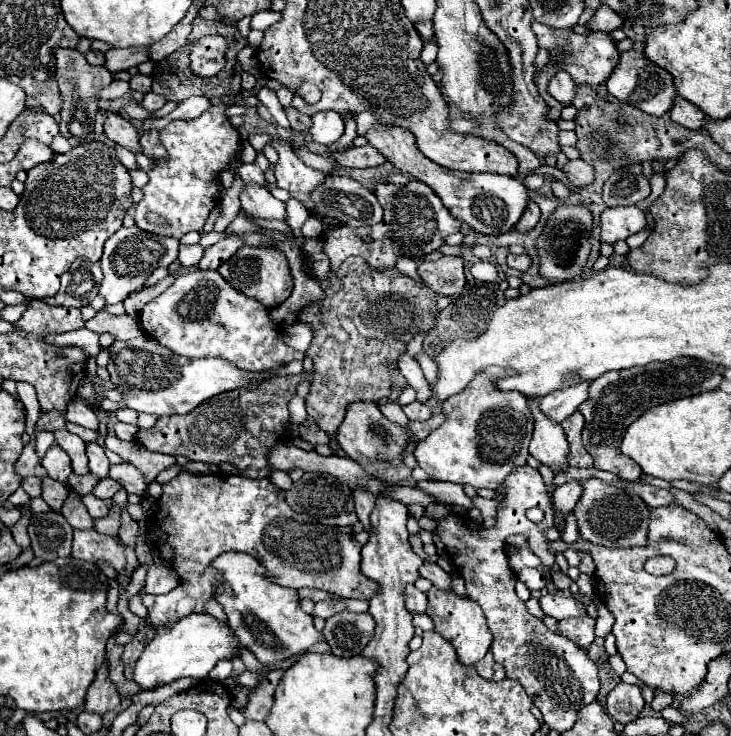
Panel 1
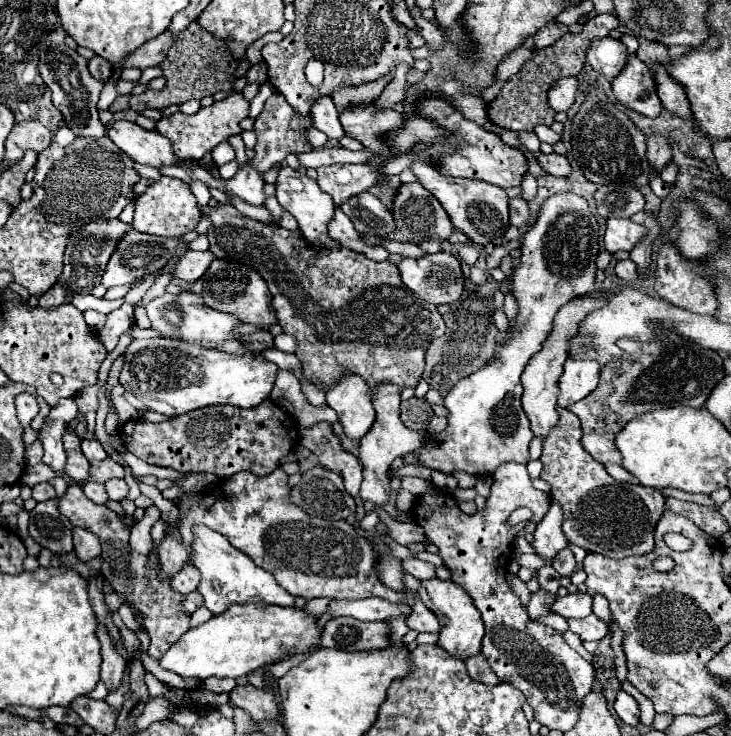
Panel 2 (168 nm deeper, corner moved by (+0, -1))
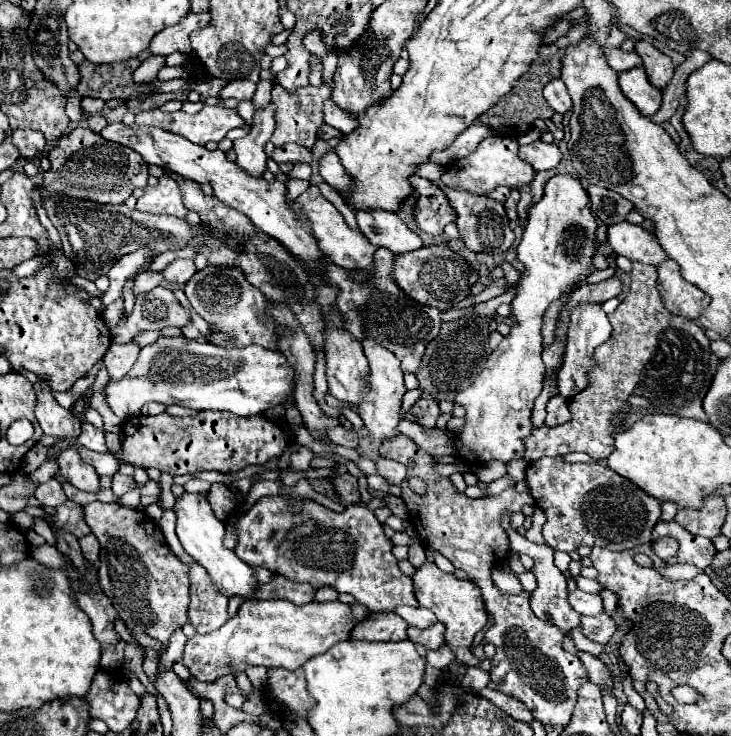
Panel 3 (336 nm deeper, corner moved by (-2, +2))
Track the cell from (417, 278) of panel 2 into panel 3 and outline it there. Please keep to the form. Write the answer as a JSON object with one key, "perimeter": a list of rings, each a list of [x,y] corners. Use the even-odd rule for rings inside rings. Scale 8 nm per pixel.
{"perimeter":[[[428,245],[420,247],[412,253],[404,253],[400,257],[394,257],[392,263],[392,275],[390,275],[396,285],[418,305],[428,305],[436,307],[440,311],[452,309],[456,303],[466,299],[470,295],[472,285],[460,285],[460,283],[470,283],[478,281],[478,273],[454,251],[450,251],[444,245]]]}

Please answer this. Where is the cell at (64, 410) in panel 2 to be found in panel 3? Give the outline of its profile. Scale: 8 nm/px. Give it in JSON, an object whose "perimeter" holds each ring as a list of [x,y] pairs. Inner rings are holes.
{"perimeter":[[[112,343],[108,347],[108,353],[104,355],[104,365],[108,367],[110,379],[122,379],[138,359],[138,353],[140,345],[136,343],[126,343],[126,345]]]}

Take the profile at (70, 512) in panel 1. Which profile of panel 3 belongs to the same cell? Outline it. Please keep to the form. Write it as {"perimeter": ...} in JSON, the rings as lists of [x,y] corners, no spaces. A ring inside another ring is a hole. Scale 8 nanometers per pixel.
{"perimeter":[[[86,535],[80,539],[80,547],[82,547],[82,555],[86,557],[88,563],[96,563],[98,561],[98,553],[100,553],[100,545],[98,539],[94,535]]]}

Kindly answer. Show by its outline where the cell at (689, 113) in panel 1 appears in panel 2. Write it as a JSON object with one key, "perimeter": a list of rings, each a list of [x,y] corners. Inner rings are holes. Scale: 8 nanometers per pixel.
{"perimeter":[[[654,64],[654,66],[652,66],[652,72],[654,72],[654,76],[656,76],[658,96],[660,96],[660,100],[662,100],[662,106],[664,106],[668,112],[672,112],[672,114],[676,114],[676,116],[680,116],[680,118],[692,120],[694,116],[692,116],[692,110],[690,110],[690,106],[688,106],[688,98],[686,98],[686,94],[684,94],[684,88],[682,88],[678,82],[674,82],[660,64]]]}

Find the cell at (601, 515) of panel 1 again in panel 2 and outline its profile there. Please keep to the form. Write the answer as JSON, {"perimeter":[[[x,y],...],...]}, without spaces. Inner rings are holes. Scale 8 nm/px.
{"perimeter":[[[558,408],[560,422],[554,432],[544,440],[544,452],[540,462],[544,464],[544,470],[540,474],[542,480],[546,480],[552,486],[552,498],[562,504],[564,510],[564,524],[562,530],[568,538],[568,542],[586,548],[588,552],[598,552],[610,558],[626,558],[632,554],[648,554],[654,548],[654,528],[664,512],[664,496],[654,490],[640,484],[624,484],[616,482],[604,468],[604,464],[596,462],[584,448],[582,448],[582,430],[580,420],[566,408]]]}

